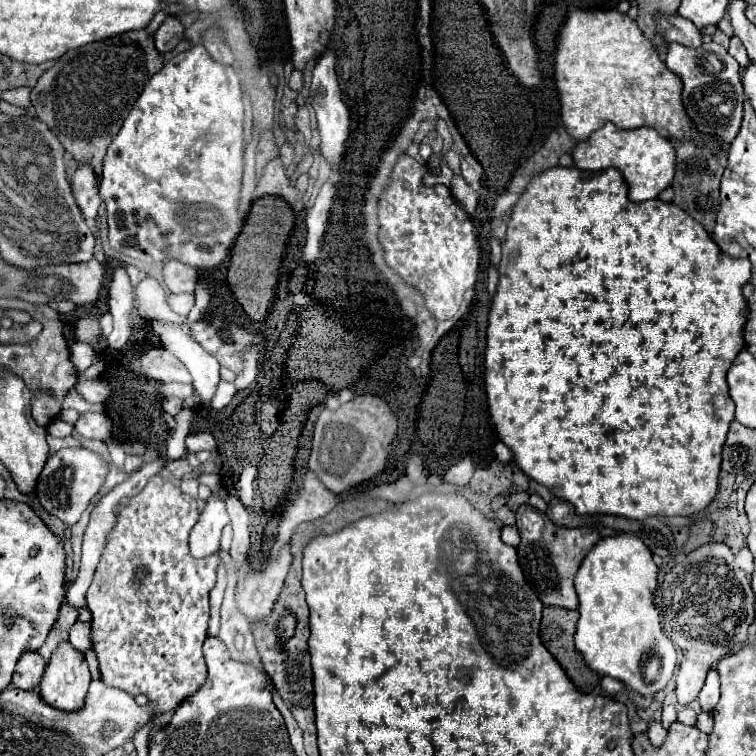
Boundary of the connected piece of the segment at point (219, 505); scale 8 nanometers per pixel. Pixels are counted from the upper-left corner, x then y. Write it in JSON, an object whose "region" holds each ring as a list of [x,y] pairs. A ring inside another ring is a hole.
{"region":[[[220,491],[220,495],[212,495],[208,499],[198,523],[190,531],[190,553],[196,559],[204,559],[218,553],[222,529],[230,521],[224,505],[224,495],[226,491]]]}

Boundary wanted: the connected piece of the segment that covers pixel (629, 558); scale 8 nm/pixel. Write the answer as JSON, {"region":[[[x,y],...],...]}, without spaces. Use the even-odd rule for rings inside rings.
{"region":[[[624,533],[624,535],[600,539],[596,549],[590,549],[586,559],[582,561],[578,575],[574,579],[576,593],[580,599],[580,607],[578,607],[580,621],[574,633],[574,643],[582,653],[586,665],[600,675],[608,675],[622,681],[626,687],[634,689],[644,697],[656,695],[658,691],[662,691],[676,667],[676,649],[672,641],[664,635],[660,625],[660,615],[654,607],[654,591],[658,585],[656,575],[658,575],[658,567],[652,561],[652,553],[648,551],[648,547],[636,535]],[[648,655],[660,655],[660,675],[654,681],[648,681],[642,671],[644,663],[648,661]]]}

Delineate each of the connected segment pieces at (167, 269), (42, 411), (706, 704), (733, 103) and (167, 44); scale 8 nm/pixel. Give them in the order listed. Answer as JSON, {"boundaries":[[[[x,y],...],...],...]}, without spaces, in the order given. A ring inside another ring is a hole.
{"boundaries":[[[[172,259],[164,265],[164,283],[172,293],[192,293],[198,283],[198,271]]],[[[40,395],[40,399],[32,399],[32,415],[38,425],[46,427],[60,413],[60,399],[48,399],[48,395]]],[[[710,669],[708,671],[708,677],[706,677],[706,683],[698,695],[698,701],[700,701],[700,707],[710,713],[716,703],[718,703],[718,697],[720,697],[720,683],[718,683],[718,673],[716,669]]],[[[706,41],[700,47],[684,47],[680,43],[668,45],[666,65],[670,71],[682,77],[684,91],[684,107],[696,125],[696,129],[704,131],[706,135],[722,139],[724,145],[732,143],[736,137],[736,131],[742,123],[742,107],[744,107],[744,91],[740,83],[740,65],[738,61],[728,53],[726,47]]],[[[170,15],[160,27],[158,31],[154,33],[154,39],[156,39],[156,47],[158,51],[162,53],[168,53],[172,51],[184,37],[184,23],[176,17],[176,15]]]]}

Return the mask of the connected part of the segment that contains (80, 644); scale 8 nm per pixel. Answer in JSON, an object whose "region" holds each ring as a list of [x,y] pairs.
{"region":[[[74,623],[74,627],[70,629],[68,641],[76,651],[86,653],[92,647],[92,643],[90,643],[90,625],[88,623]]]}

